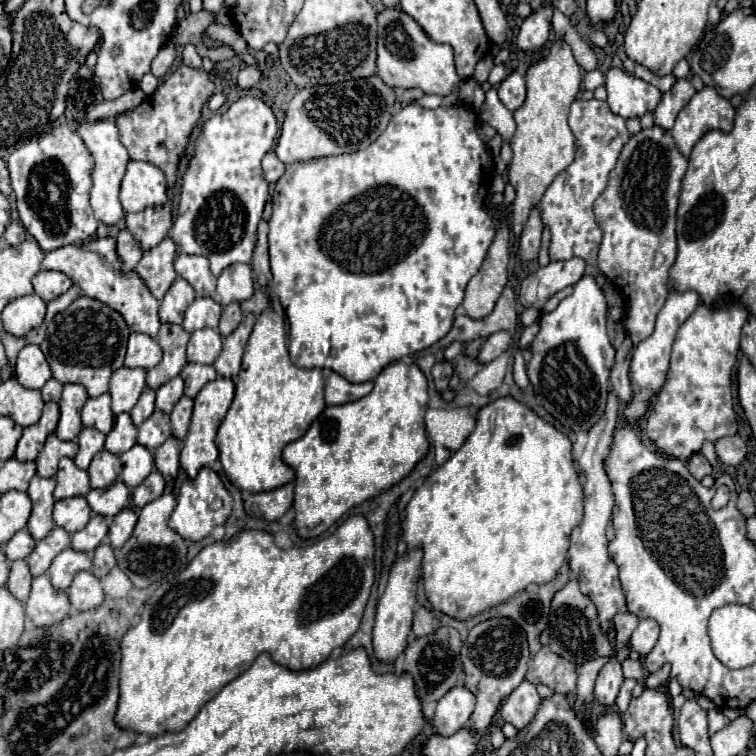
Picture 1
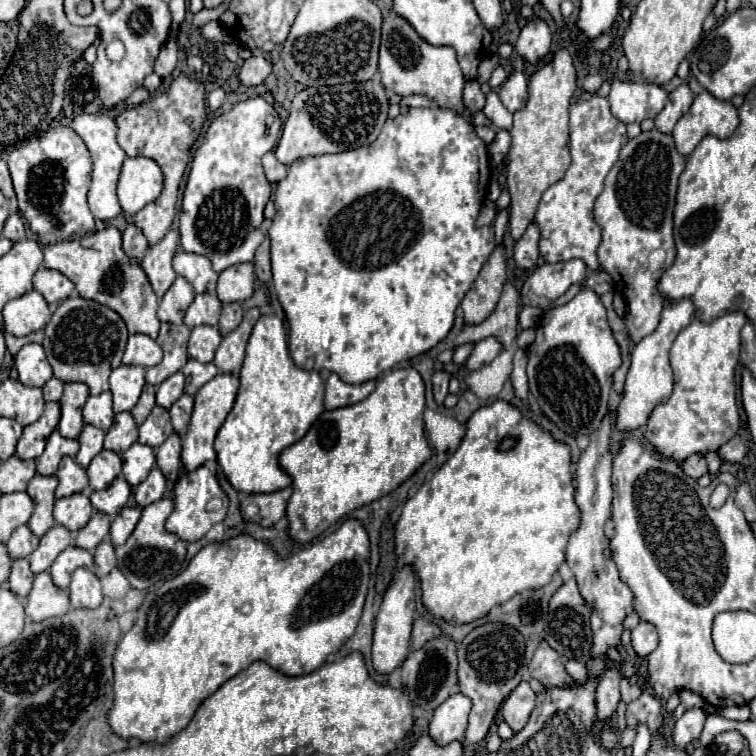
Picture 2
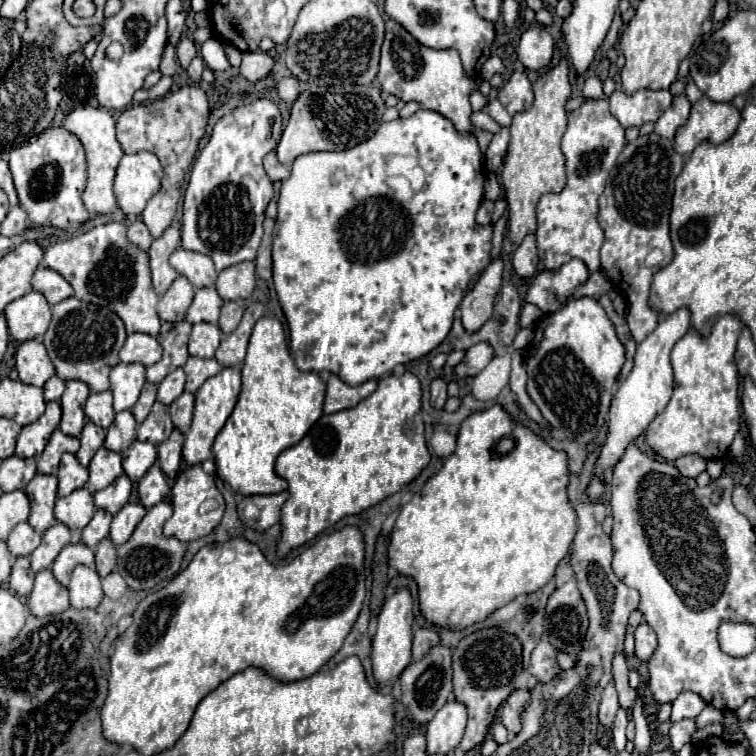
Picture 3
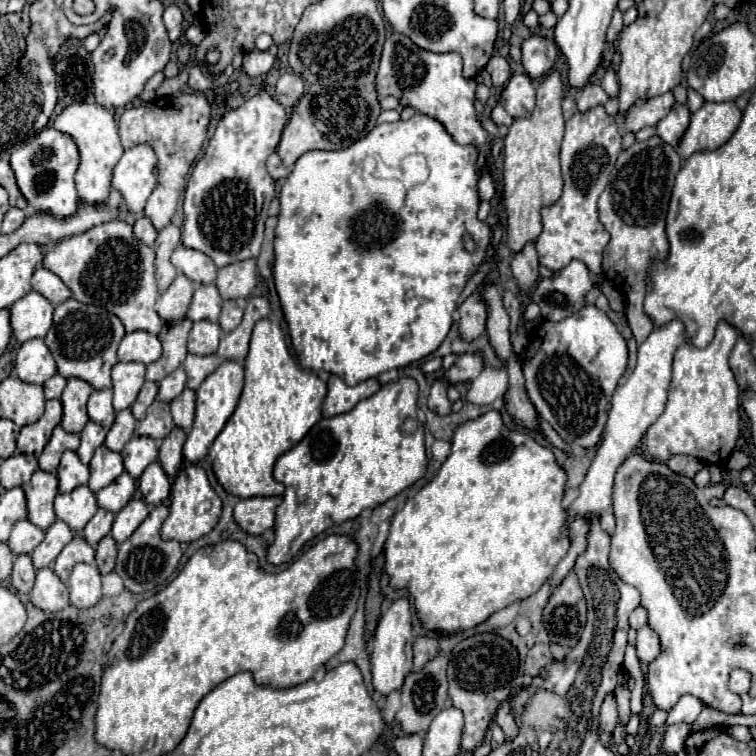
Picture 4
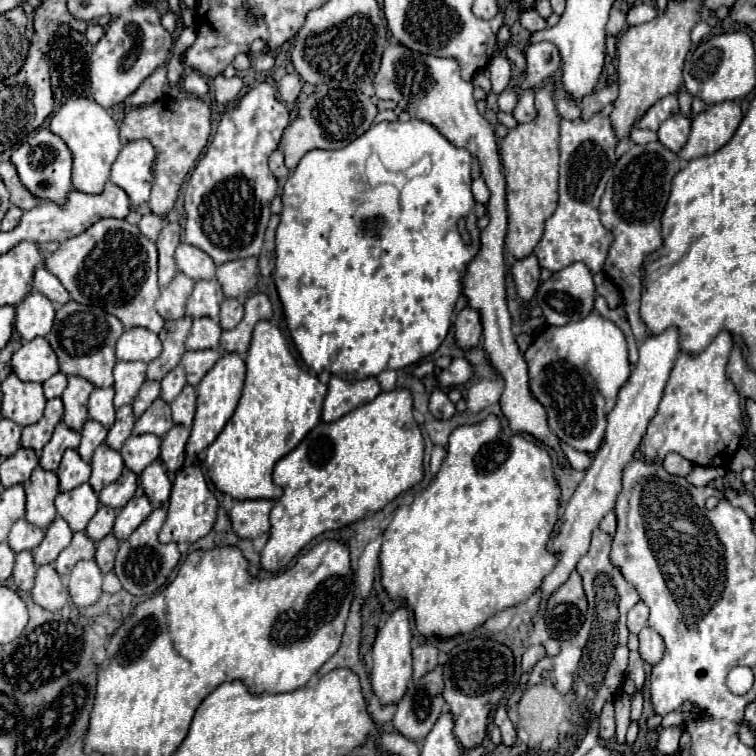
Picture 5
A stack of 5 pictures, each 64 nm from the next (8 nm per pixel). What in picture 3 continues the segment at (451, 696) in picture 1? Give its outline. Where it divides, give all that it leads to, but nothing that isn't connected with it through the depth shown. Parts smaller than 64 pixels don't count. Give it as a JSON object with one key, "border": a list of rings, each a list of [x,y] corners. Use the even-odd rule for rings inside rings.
{"border":[[[452,700],[436,712],[426,726],[430,754],[450,754],[460,744],[466,728],[466,706]]]}

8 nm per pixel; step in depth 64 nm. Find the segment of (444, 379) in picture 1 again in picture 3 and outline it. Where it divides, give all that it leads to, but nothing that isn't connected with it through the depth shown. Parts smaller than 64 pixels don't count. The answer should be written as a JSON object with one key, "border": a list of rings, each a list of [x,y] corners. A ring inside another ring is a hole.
{"border":[[[434,378],[432,384],[430,384],[430,390],[432,390],[432,398],[430,398],[432,406],[434,406],[434,408],[442,408],[444,402],[446,402],[446,398],[448,398],[448,396],[446,396],[446,380]]]}

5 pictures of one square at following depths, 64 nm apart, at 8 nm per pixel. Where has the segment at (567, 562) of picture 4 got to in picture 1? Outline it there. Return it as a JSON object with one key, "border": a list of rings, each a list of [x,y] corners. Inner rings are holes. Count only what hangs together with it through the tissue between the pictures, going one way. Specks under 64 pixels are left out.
{"border":[[[672,290],[666,298],[666,304],[662,306],[662,310],[658,312],[656,318],[656,328],[652,332],[650,338],[646,338],[644,342],[640,342],[634,350],[632,356],[632,366],[630,366],[630,380],[632,380],[632,390],[634,396],[628,402],[628,406],[624,408],[624,416],[628,422],[636,422],[638,418],[642,418],[648,410],[648,404],[652,400],[652,396],[664,386],[666,380],[666,372],[668,372],[668,360],[670,360],[670,350],[672,350],[672,342],[676,338],[678,328],[682,326],[682,322],[698,308],[700,304],[700,296],[694,290],[686,290],[686,292],[676,292]]]}

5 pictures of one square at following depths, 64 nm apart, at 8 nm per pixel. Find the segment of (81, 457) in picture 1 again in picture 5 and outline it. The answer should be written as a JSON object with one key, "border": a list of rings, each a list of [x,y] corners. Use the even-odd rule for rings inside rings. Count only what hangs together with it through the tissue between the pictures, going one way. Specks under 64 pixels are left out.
{"border":[[[88,420],[82,428],[82,442],[80,442],[80,448],[78,448],[78,454],[84,462],[90,462],[92,460],[92,452],[96,450],[96,446],[100,446],[106,438],[106,428],[96,422],[96,420]]]}

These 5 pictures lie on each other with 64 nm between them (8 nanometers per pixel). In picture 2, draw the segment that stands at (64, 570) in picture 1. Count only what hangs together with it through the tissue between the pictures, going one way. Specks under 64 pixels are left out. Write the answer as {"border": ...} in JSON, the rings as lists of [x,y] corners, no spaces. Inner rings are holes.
{"border":[[[68,546],[64,552],[60,552],[60,556],[54,560],[54,564],[50,566],[50,576],[52,582],[58,588],[68,588],[70,584],[70,576],[76,568],[92,568],[94,558],[88,550],[82,550],[78,546]]]}

